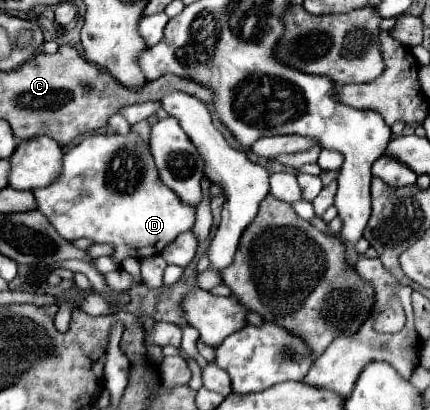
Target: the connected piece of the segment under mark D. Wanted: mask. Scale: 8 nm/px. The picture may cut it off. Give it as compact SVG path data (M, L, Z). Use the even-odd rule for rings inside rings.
M88 135L78 145L68 149L62 157L62 175L54 183L42 189L34 189L36 209L46 215L52 227L64 239L86 237L92 243L110 243L114 247L112 261L122 265L124 259L144 259L160 253L168 243L172 243L182 231L194 225L194 209L184 205L172 189L168 189L154 165L146 141L138 135Z

